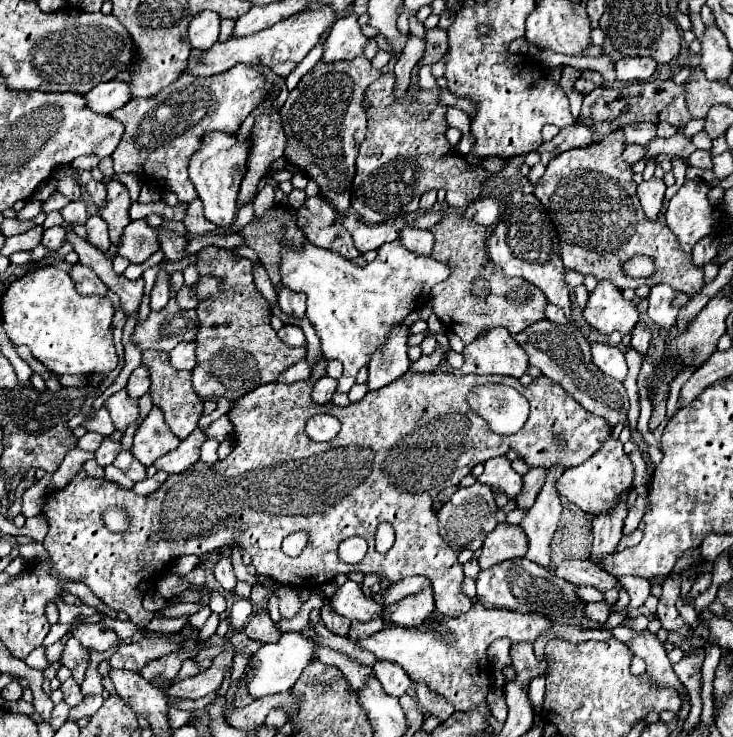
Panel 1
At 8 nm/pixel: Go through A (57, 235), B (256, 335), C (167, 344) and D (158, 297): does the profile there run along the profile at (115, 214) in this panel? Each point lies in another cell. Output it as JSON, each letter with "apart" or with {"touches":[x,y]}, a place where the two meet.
{"A":"apart","B":"apart","C":"apart","D":"apart"}

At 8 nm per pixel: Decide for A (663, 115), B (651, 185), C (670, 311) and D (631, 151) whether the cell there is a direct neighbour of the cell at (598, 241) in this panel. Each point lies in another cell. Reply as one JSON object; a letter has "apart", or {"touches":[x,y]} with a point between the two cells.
{"A":{"touches":[613,131]},"B":{"touches":[641,207]},"C":{"touches":[672,288]},"D":{"touches":[623,157]}}

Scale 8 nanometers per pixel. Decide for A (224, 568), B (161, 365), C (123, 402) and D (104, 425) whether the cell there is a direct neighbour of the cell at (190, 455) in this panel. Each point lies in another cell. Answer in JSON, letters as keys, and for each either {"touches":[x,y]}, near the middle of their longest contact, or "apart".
{"A":"apart","B":{"touches":[188,434]},"C":"apart","D":"apart"}

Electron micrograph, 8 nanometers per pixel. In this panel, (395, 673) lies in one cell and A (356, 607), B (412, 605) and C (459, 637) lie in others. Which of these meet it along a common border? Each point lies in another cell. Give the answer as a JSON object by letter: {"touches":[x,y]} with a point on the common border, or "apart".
{"A":"apart","B":"apart","C":{"touches":[400,667]}}

